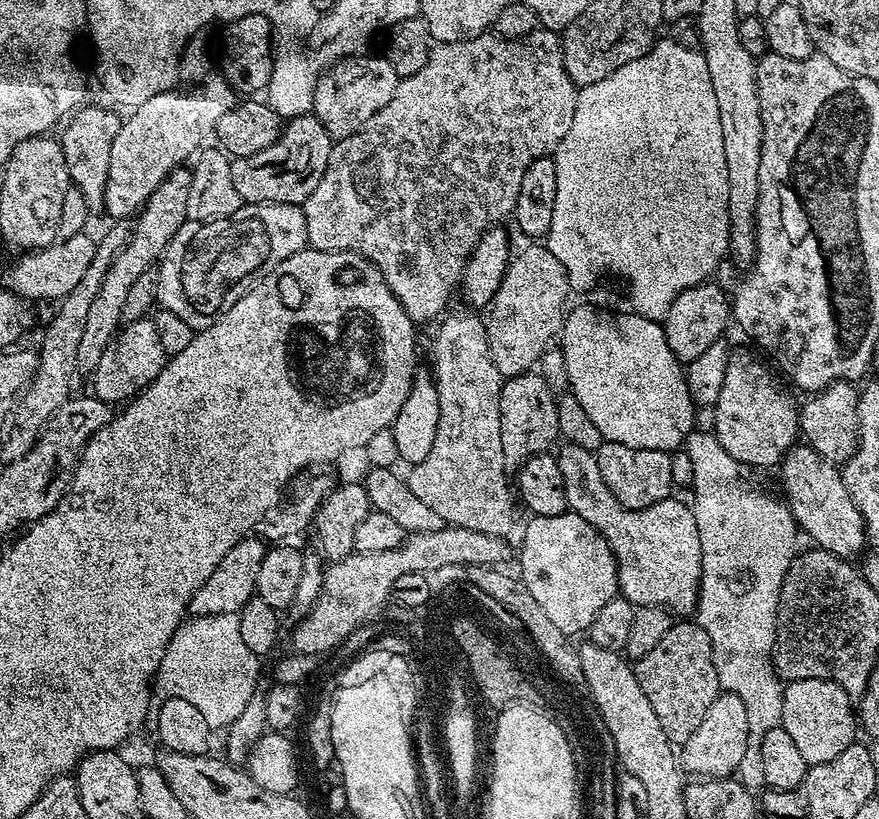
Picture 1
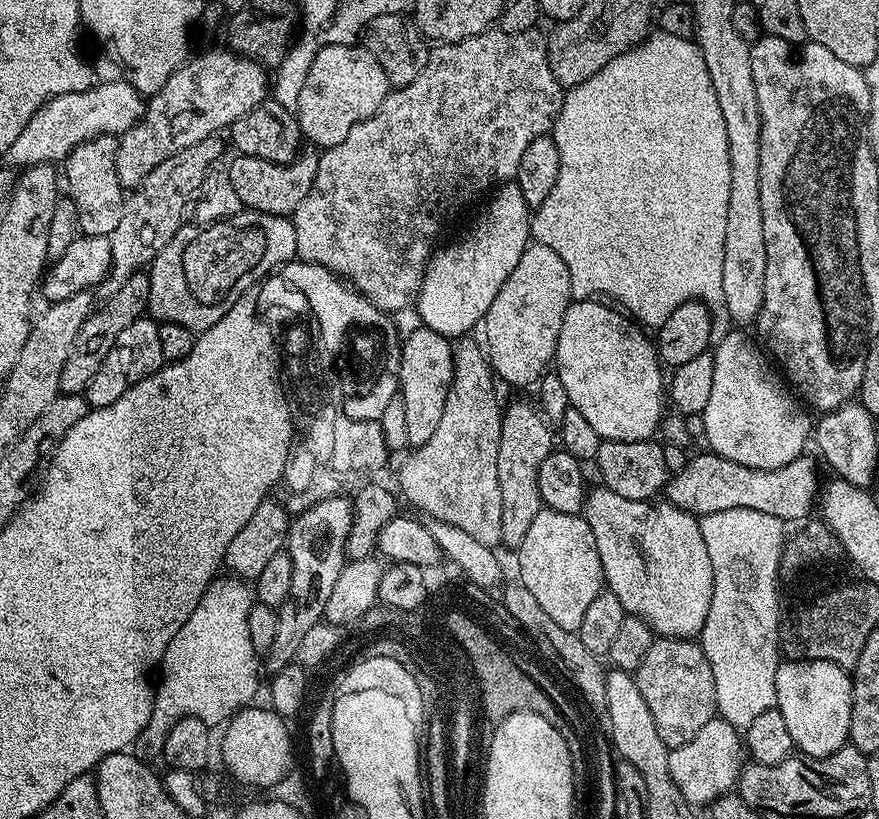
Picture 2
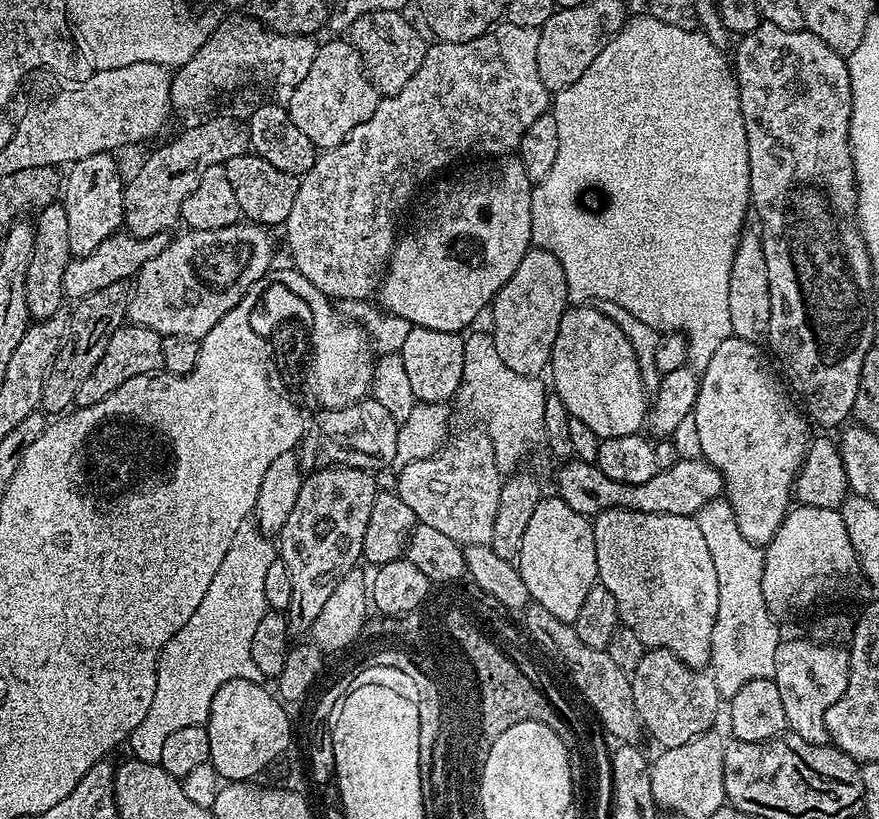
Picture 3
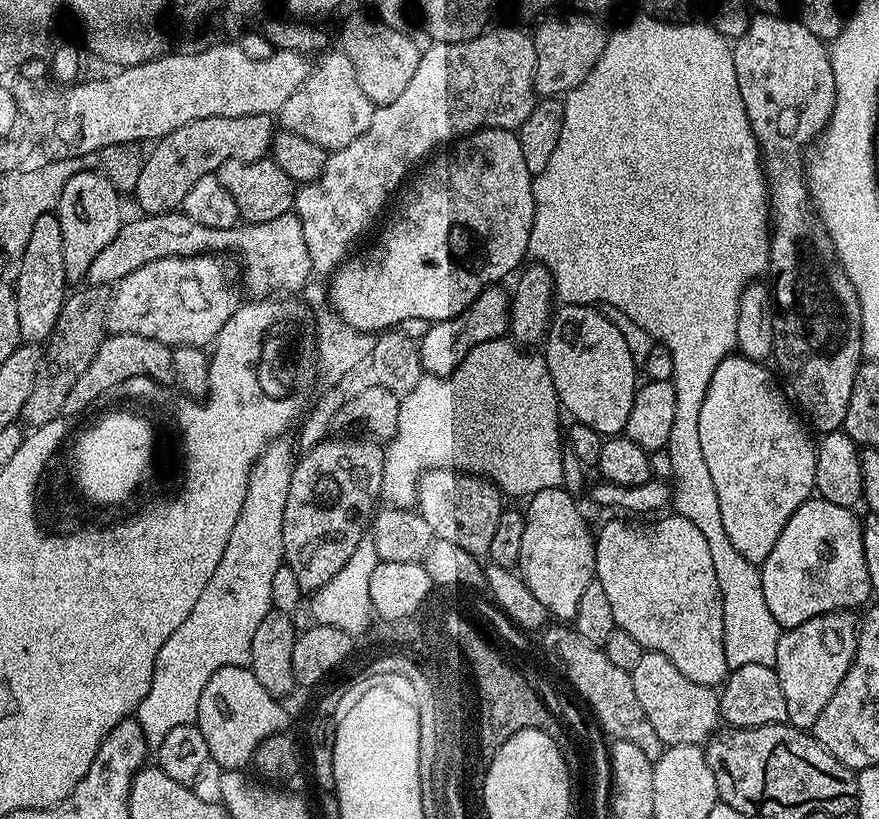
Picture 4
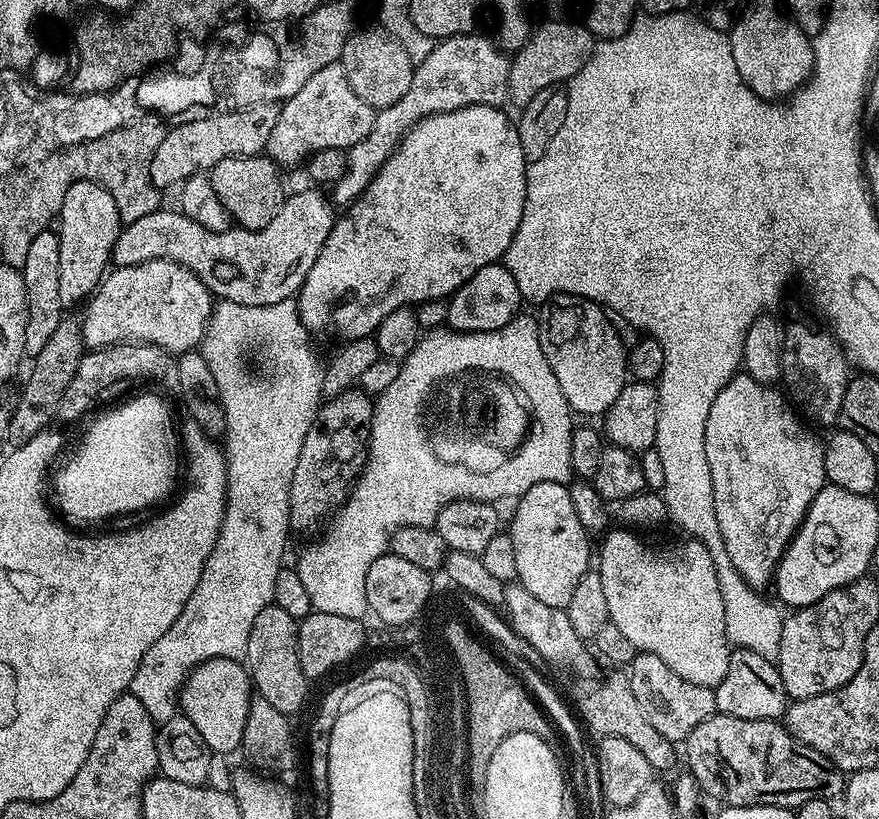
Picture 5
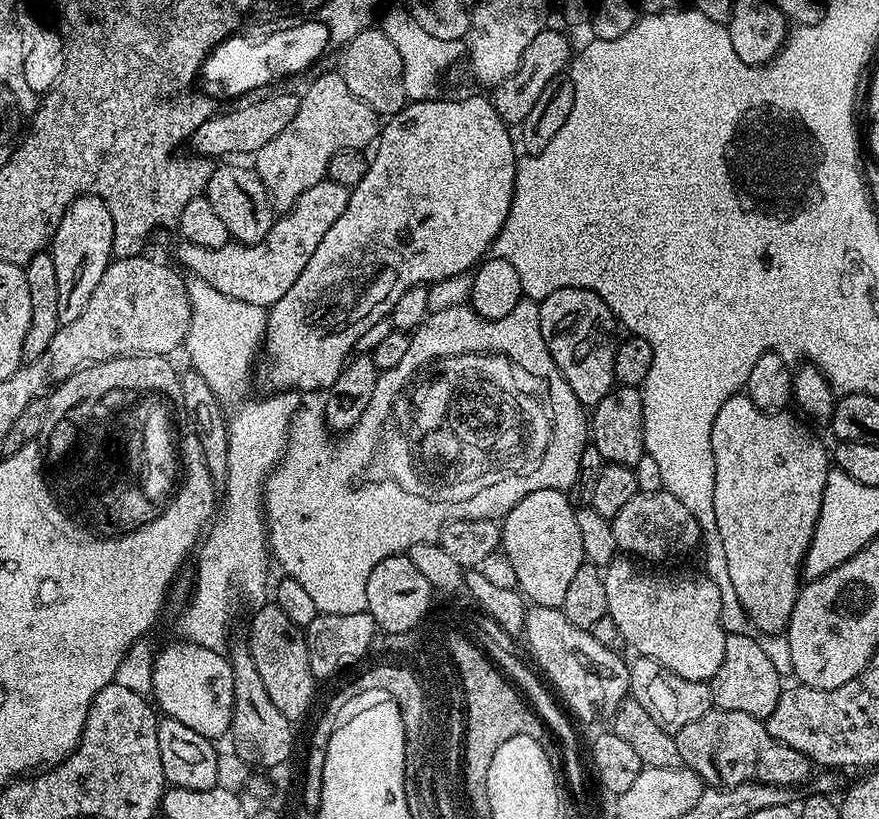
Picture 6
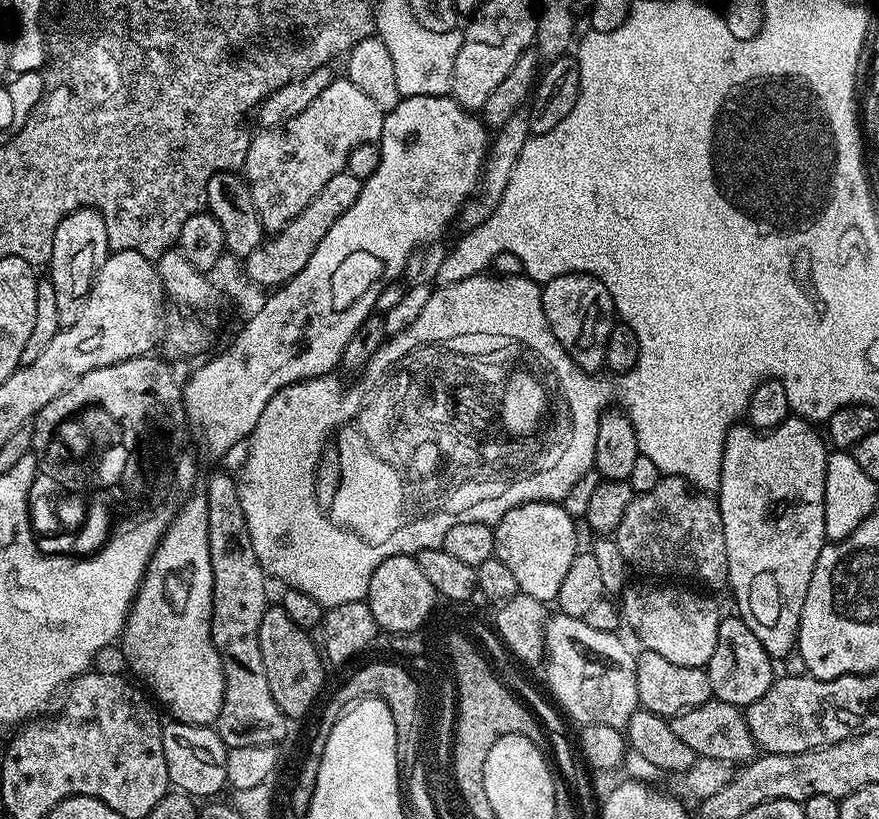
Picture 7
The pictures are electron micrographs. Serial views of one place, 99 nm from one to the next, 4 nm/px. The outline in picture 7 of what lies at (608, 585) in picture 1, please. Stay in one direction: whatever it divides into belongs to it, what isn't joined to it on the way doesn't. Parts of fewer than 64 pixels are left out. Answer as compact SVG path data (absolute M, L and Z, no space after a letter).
M539 500L511 508L494 526L496 557L506 562L514 574L520 592L545 602L555 601L562 582L570 570L578 551L576 545L577 521L566 514L563 503Z

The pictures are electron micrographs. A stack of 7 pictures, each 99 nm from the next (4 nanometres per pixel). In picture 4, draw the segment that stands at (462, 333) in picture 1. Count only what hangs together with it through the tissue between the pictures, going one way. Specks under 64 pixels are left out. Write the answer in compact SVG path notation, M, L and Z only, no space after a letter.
M435 468L424 472L416 481L415 507L426 518L435 539L455 542L462 550L484 558L506 504L500 489L491 480L471 472L457 472L455 468Z

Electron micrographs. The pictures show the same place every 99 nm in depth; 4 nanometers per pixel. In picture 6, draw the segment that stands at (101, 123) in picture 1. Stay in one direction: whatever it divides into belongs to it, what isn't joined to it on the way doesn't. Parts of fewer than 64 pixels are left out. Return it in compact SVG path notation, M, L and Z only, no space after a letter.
M80 196L68 207L66 214L62 214L50 245L58 277L58 318L61 324L74 322L74 318L86 310L90 294L94 294L98 282L102 282L102 274L106 274L114 259L113 242L114 218L102 198Z

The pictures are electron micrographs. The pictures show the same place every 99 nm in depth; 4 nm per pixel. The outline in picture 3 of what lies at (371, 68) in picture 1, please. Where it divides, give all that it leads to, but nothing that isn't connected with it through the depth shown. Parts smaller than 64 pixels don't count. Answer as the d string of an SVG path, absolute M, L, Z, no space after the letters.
M344 38L328 40L317 47L310 74L306 74L306 78L302 78L302 82L291 89L289 96L292 97L286 100L288 117L320 150L342 143L354 126L367 122L382 99L368 79L358 50Z

